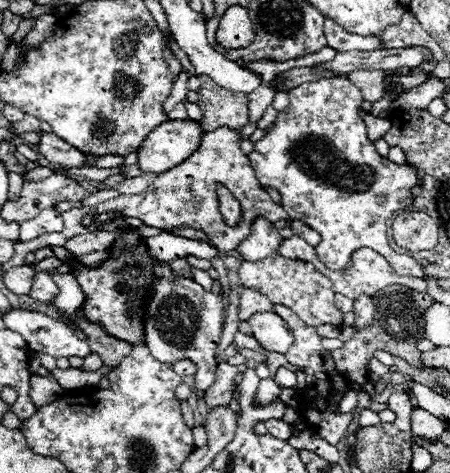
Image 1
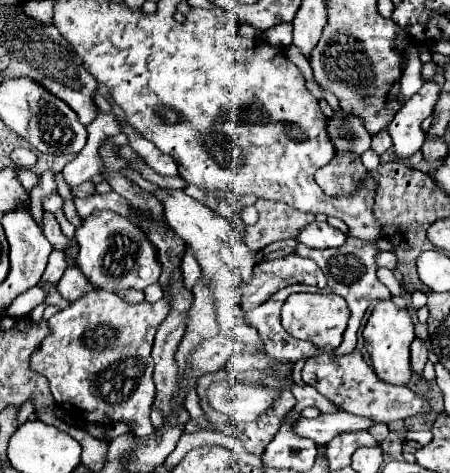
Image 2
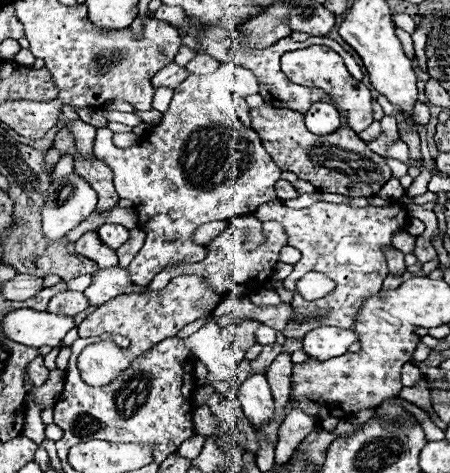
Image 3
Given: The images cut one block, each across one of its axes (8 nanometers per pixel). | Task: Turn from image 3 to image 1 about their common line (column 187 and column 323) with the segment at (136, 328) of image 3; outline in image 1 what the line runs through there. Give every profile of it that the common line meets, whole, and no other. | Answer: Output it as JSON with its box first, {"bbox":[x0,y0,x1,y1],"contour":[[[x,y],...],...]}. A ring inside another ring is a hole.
{"bbox":[238,254,342,328],"contour":[[[274,254],[260,262],[242,262],[238,276],[242,286],[264,292],[274,304],[284,304],[286,308],[292,308],[306,324],[312,324],[316,328],[322,324],[332,324],[334,328],[338,328],[342,324],[342,312],[334,304],[332,282],[310,262],[290,260]]]}

